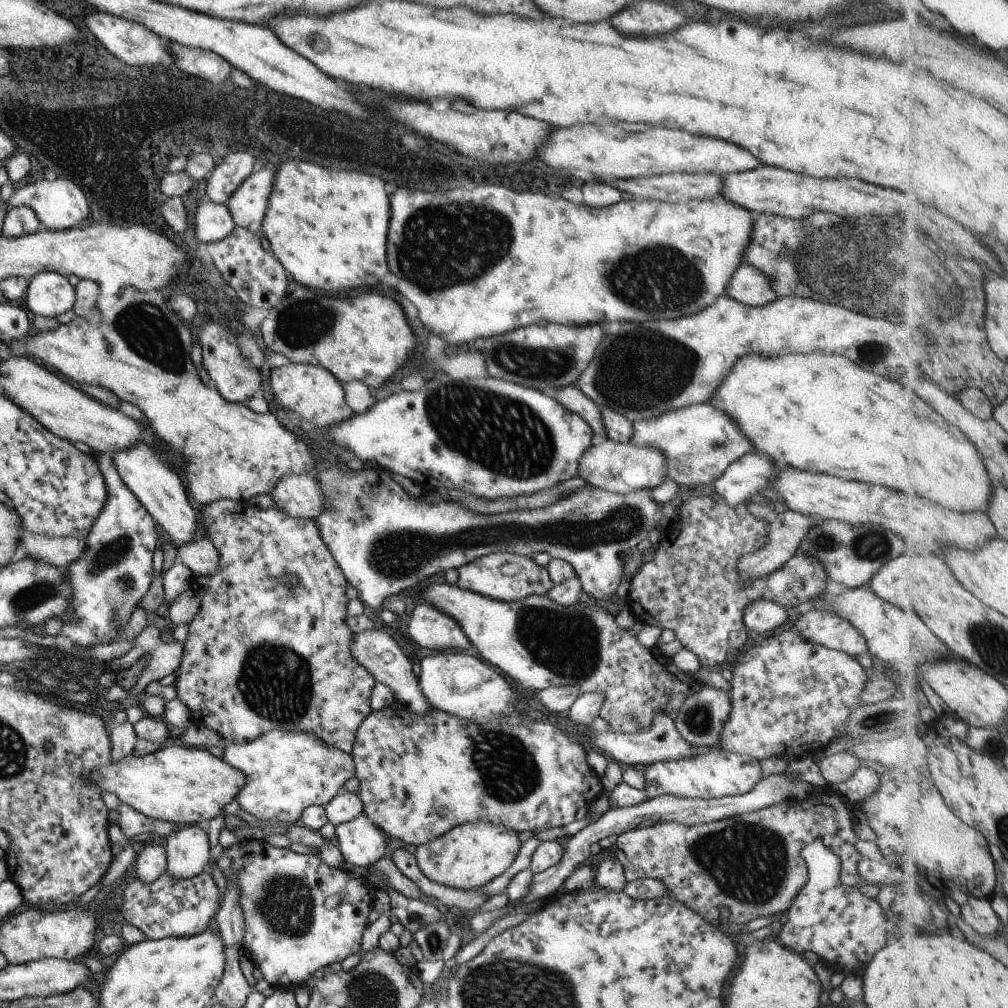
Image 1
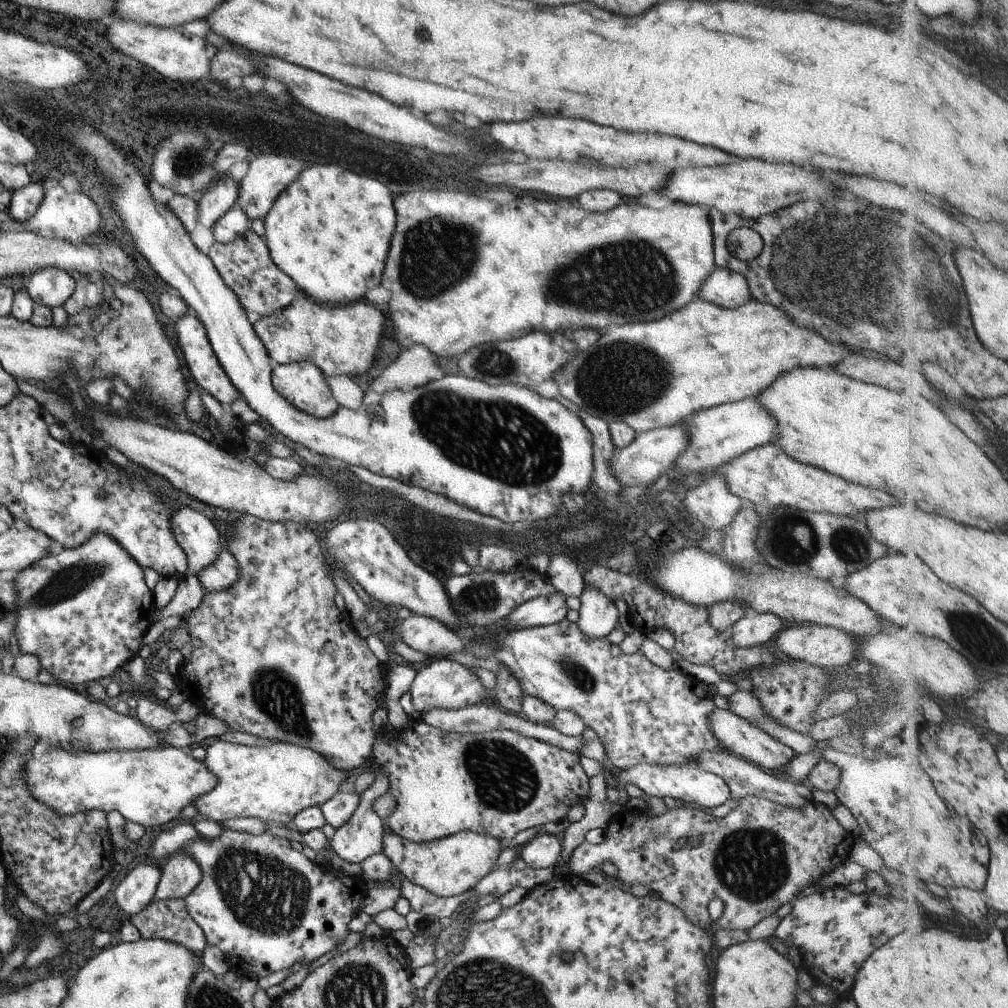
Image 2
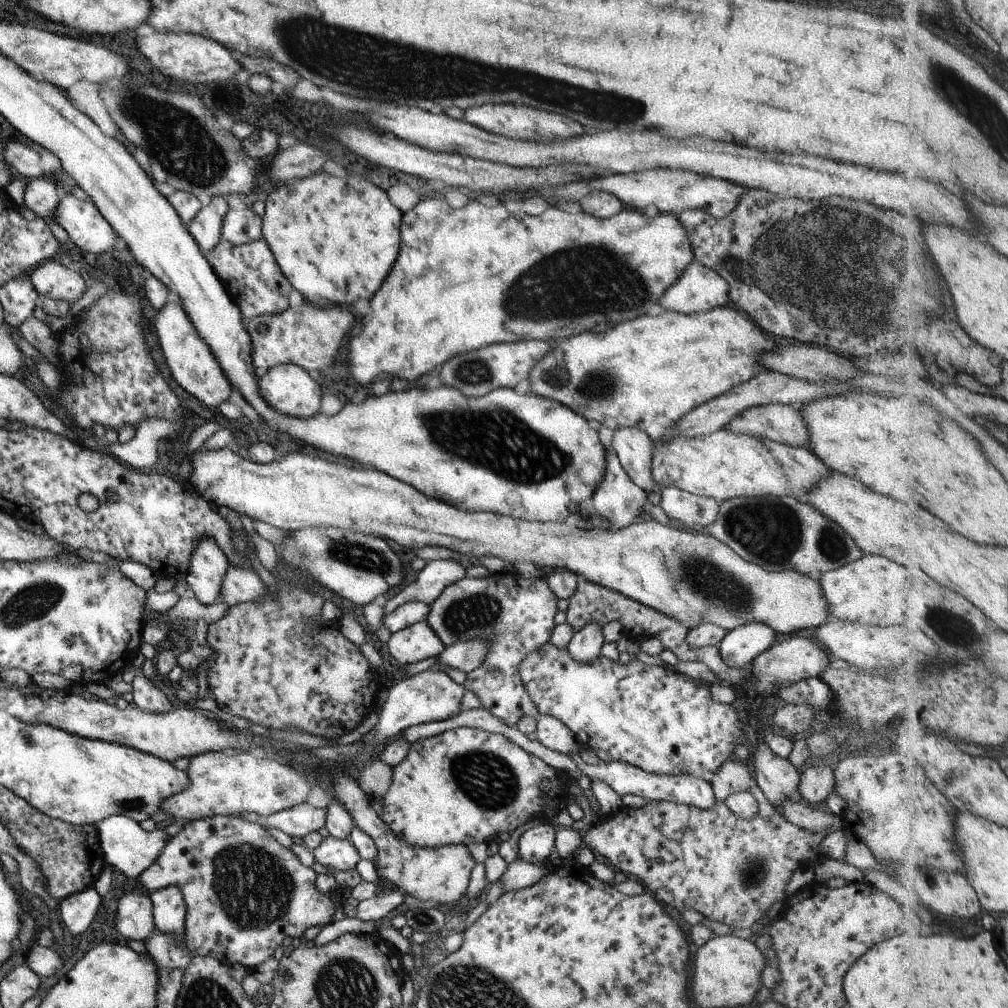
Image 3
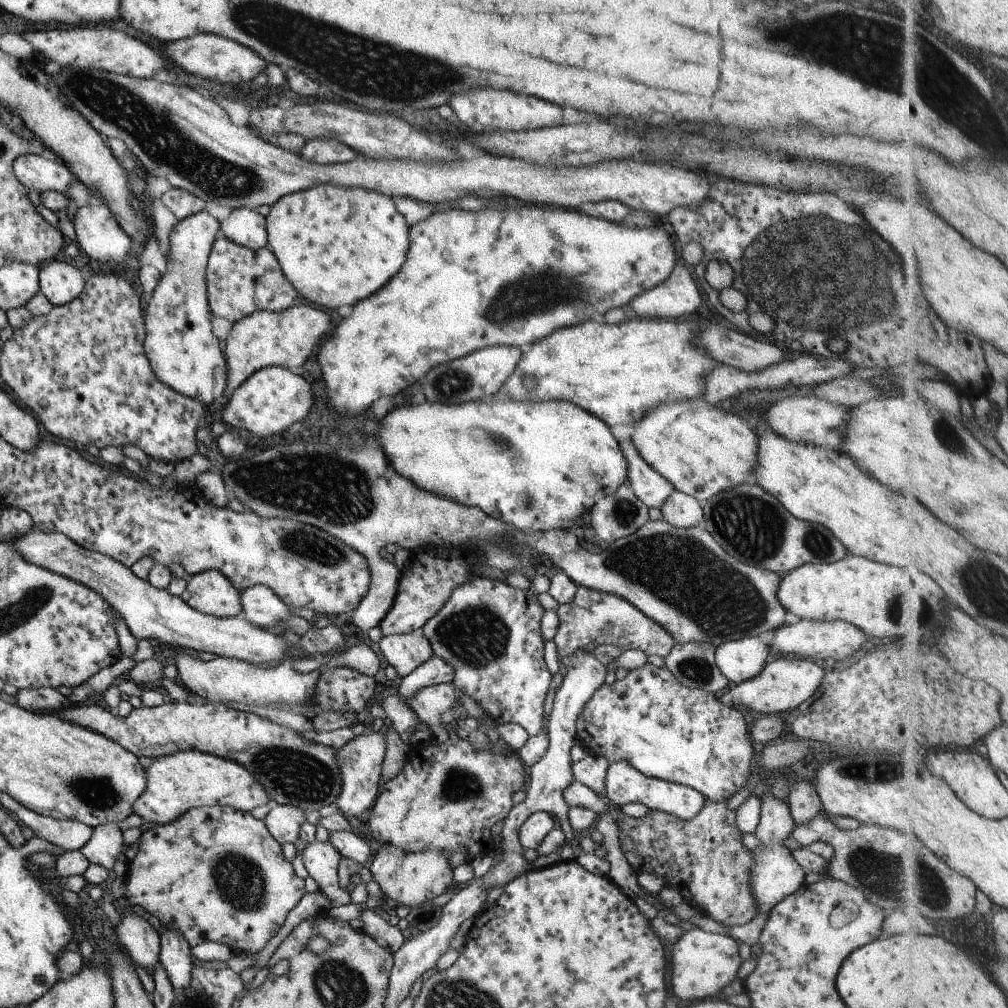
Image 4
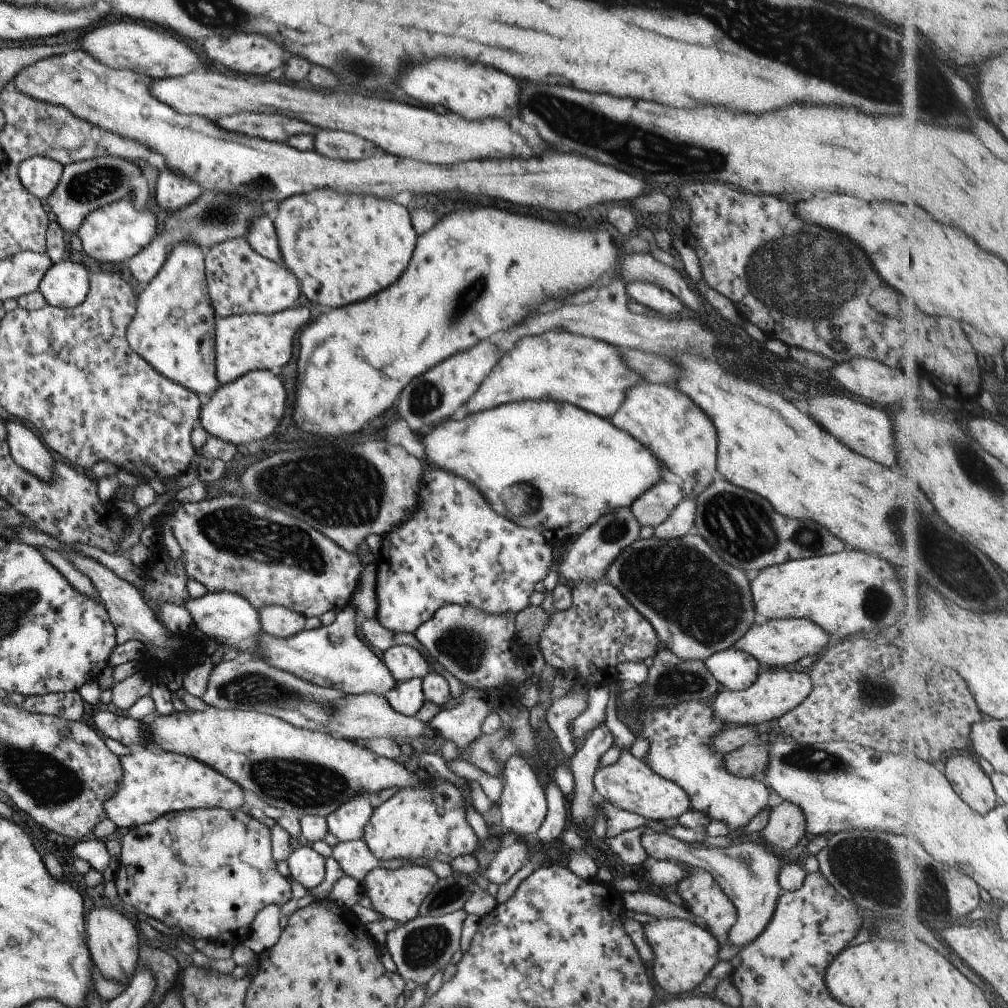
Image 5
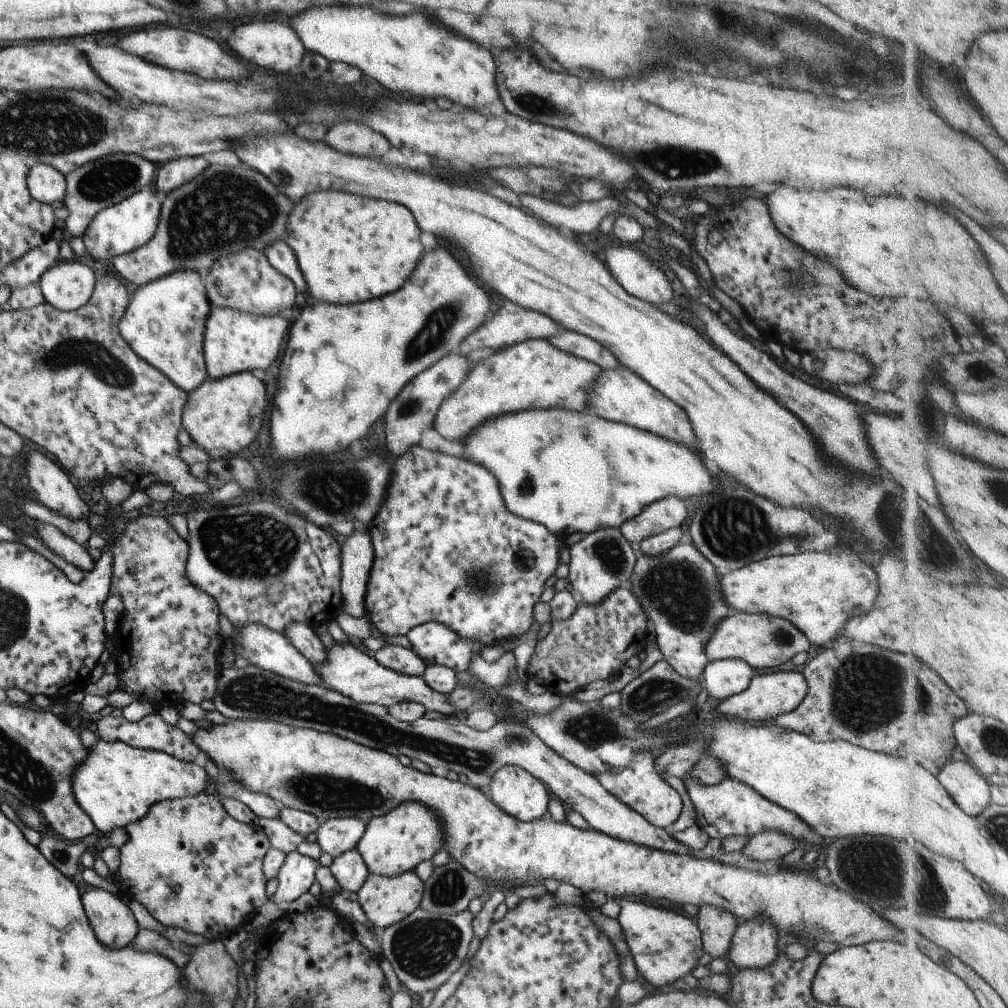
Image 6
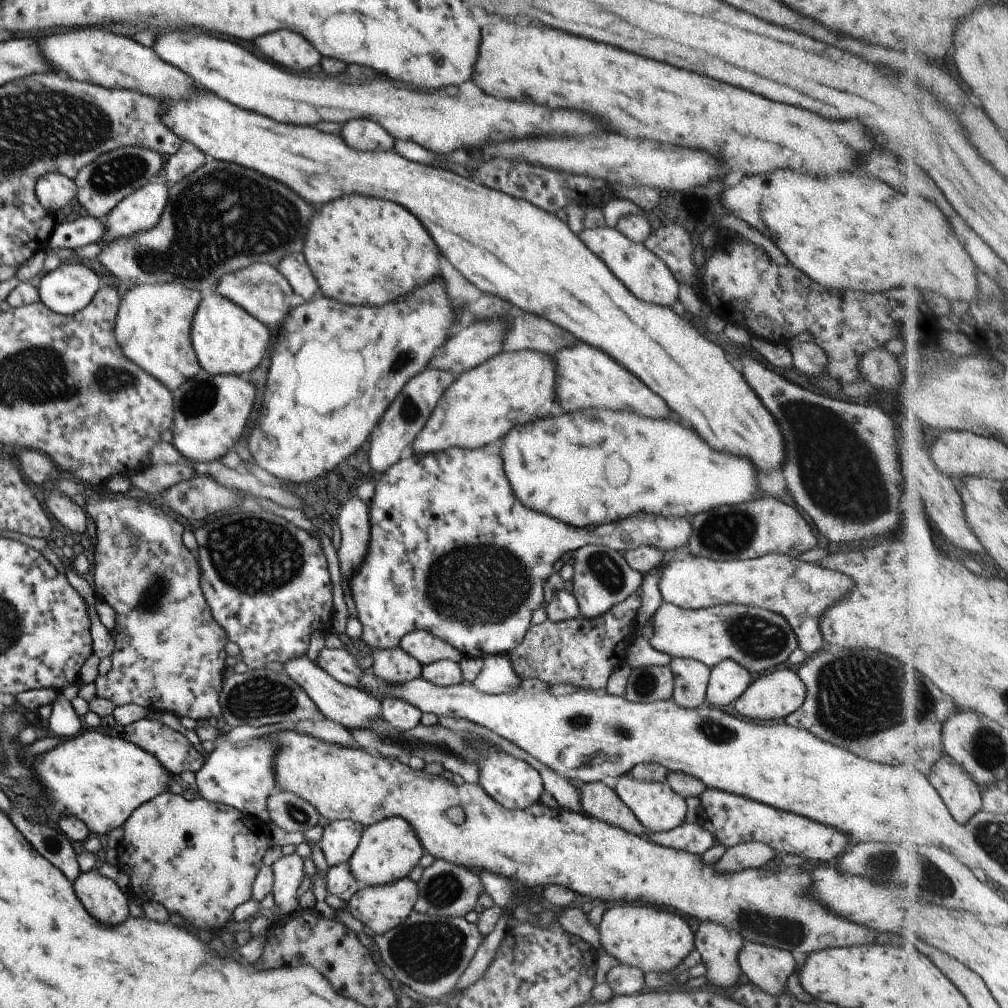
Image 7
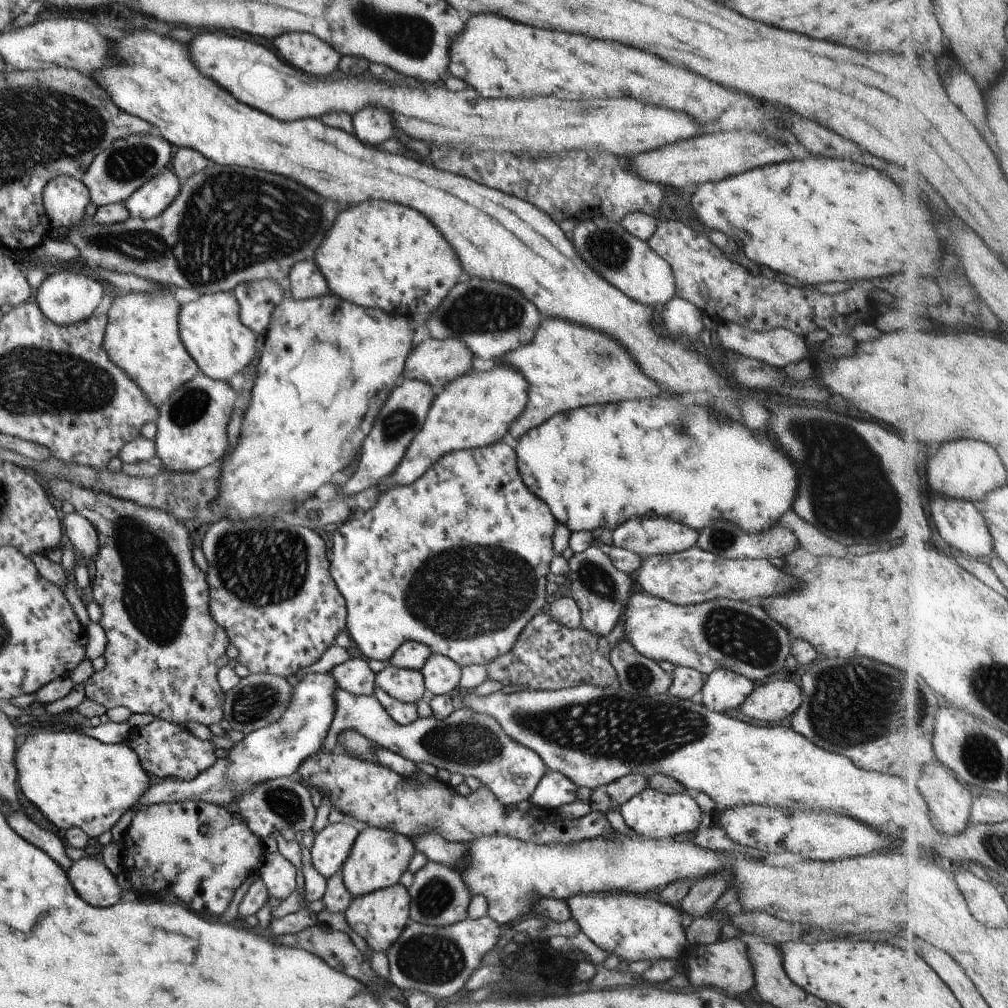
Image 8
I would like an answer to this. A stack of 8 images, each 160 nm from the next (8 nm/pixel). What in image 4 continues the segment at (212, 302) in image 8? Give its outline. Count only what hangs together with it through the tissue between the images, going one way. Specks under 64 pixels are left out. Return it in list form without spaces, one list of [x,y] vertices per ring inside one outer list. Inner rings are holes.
[[[308,303],[299,306],[292,305],[280,312],[256,311],[233,323],[225,337],[225,348],[222,352],[227,376],[223,399],[229,396],[253,372],[257,370],[281,366],[295,371],[313,352],[313,346],[327,332],[329,316],[319,308],[313,308]]]

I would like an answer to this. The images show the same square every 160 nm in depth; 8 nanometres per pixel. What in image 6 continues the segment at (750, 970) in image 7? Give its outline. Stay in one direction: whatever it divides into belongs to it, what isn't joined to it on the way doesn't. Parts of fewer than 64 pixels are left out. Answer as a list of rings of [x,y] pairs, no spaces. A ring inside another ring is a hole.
[[[757,915],[751,920],[738,920],[728,950],[729,960],[739,969],[767,966],[776,957],[776,938],[777,933],[770,920],[763,915]]]

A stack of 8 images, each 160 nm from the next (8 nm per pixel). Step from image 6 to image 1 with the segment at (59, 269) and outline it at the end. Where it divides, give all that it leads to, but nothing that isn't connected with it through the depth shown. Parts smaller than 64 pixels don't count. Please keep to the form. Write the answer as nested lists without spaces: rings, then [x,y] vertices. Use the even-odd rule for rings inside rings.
[[[52,271],[41,272],[33,276],[24,294],[26,310],[37,316],[53,318],[72,309],[74,304],[74,288],[69,285],[67,278]]]

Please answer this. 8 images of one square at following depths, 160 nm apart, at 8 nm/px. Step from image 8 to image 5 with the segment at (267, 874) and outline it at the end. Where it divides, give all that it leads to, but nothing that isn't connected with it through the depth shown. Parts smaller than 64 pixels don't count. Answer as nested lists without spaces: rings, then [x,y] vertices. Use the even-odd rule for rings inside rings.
[[[301,842],[295,844],[286,861],[290,870],[288,878],[290,882],[297,881],[303,888],[309,890],[323,880],[325,859],[313,851],[310,844]],[[277,904],[267,905],[255,915],[249,936],[243,942],[253,953],[262,953],[277,942],[281,932],[278,924],[279,907]]]

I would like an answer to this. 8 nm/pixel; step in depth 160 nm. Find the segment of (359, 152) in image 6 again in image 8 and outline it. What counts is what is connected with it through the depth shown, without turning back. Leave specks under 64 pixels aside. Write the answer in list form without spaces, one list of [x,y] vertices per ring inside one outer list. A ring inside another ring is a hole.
[[[363,108],[359,110],[353,118],[353,134],[369,146],[377,146],[381,142],[385,142],[391,134],[393,134],[393,122],[391,118],[375,108]]]

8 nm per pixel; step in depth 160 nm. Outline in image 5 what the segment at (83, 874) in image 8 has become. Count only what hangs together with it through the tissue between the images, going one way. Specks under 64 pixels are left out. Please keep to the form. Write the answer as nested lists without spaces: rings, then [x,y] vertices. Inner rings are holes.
[[[95,908],[87,916],[85,924],[85,942],[89,948],[91,962],[101,972],[103,978],[119,984],[127,984],[131,980],[131,970],[135,968],[138,960],[137,932],[133,928],[134,919],[120,908]]]

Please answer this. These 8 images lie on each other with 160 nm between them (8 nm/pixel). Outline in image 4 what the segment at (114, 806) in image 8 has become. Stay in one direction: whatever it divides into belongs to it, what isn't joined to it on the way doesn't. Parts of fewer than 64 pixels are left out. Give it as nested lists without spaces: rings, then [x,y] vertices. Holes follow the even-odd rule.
[[[188,750],[172,752],[155,758],[147,767],[143,767],[143,774],[145,790],[137,796],[137,800],[133,800],[131,810],[132,814],[147,823],[165,825],[196,807],[218,805],[249,813],[252,808],[270,802],[263,786],[257,784],[249,772],[245,772],[245,768],[211,754]]]

